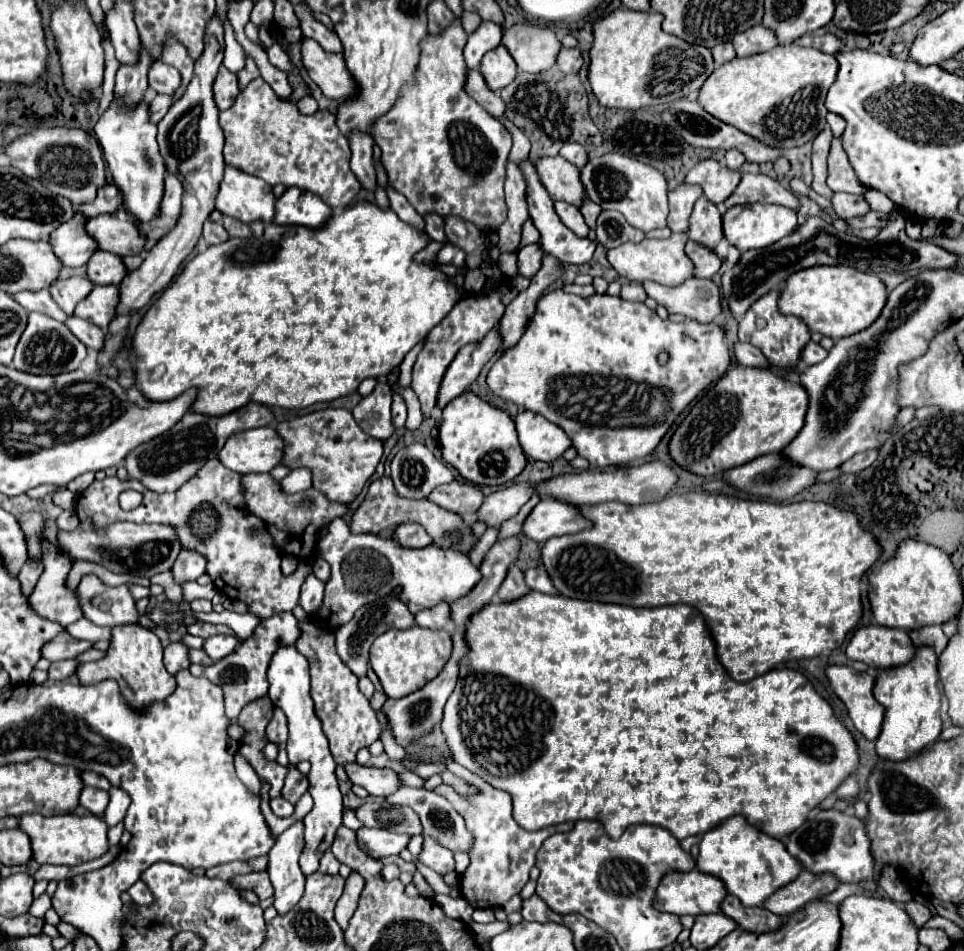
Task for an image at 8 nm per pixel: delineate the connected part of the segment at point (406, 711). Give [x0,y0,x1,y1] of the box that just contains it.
[383,629,467,747]

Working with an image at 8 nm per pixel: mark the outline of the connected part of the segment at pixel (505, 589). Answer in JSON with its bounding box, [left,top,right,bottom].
[497,567,531,601]

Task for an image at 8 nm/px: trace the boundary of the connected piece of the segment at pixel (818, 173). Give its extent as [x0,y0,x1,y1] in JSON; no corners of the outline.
[811,127,833,197]

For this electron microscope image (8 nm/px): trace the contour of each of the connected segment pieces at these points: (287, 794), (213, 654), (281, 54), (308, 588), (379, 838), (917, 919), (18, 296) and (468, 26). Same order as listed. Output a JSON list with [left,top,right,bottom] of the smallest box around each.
[[283,771,309,803],[205,635,239,661],[267,43,293,75],[299,573,325,615],[357,827,409,859],[903,901,931,929],[11,289,67,321],[463,13,481,35]]

